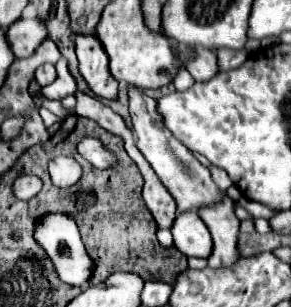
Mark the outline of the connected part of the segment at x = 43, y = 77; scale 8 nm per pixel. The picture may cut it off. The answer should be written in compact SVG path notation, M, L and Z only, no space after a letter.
M45 64L45 66L41 66L41 68L35 72L35 78L37 78L37 82L39 82L41 86L51 84L51 82L55 80L55 76L57 76L57 72L55 72L55 66L53 66L53 64Z

